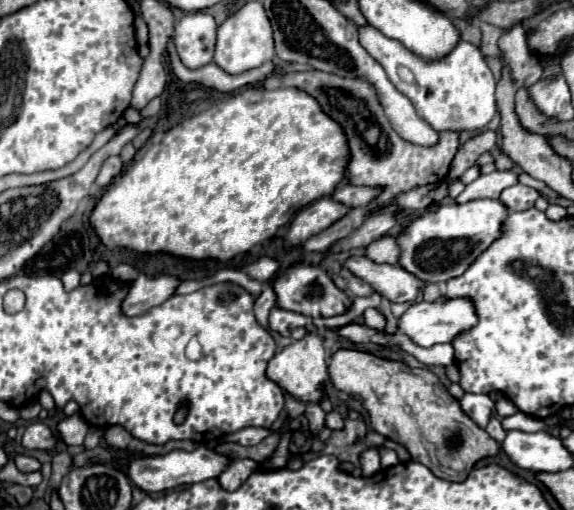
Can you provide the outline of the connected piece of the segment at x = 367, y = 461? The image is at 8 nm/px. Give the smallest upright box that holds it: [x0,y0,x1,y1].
[361,450,381,476]

